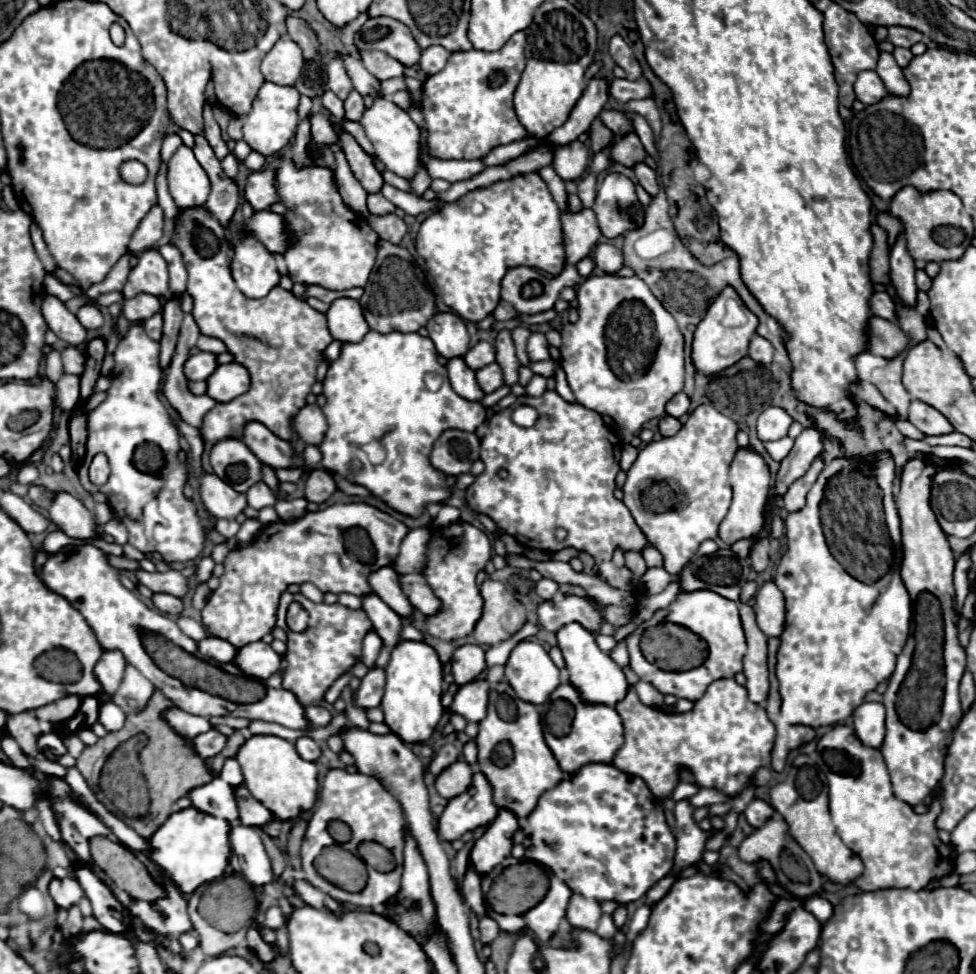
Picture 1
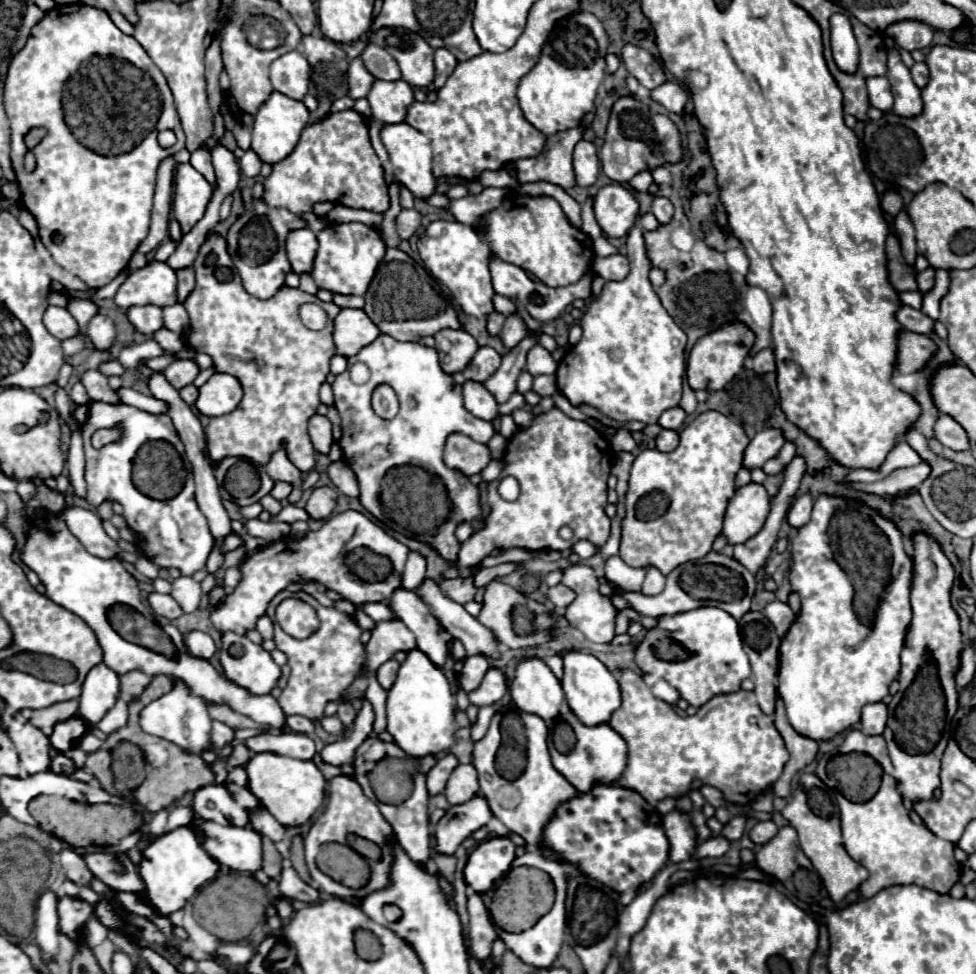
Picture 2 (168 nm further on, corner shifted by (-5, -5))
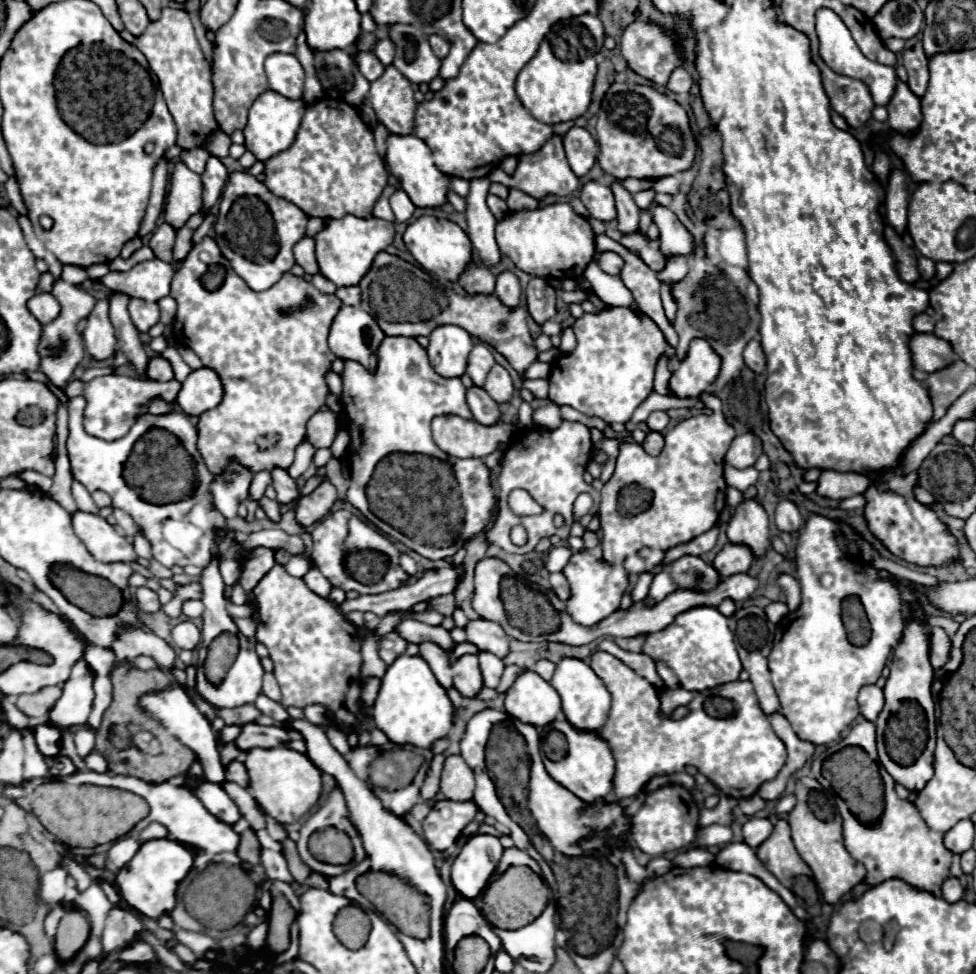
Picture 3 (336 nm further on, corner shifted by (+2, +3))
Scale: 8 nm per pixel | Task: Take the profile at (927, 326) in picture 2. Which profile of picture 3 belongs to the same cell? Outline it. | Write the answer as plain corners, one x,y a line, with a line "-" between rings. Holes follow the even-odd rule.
916,314
914,316
914,330
916,332
932,332
934,330
934,320
928,314

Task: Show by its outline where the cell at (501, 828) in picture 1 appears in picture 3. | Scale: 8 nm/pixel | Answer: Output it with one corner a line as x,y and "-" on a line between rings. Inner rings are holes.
472,836
452,864
452,884
468,900
476,898
490,882
498,860
502,858
502,844
496,836

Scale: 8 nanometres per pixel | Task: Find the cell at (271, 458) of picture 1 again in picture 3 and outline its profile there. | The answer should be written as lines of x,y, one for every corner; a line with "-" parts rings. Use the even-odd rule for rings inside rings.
272,468
272,486
276,488
278,502
290,502
298,496
298,486
296,480
288,474
286,468

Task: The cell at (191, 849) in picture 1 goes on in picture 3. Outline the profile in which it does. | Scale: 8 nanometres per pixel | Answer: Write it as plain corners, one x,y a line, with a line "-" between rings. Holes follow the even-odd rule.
158,838
148,840
140,846
136,856
118,870
116,874
116,886
122,894
122,898
136,908
140,914
148,918
160,918
162,914
170,912
176,904
176,888
184,880
184,876
190,872
194,864
194,850
182,842
170,840
170,838

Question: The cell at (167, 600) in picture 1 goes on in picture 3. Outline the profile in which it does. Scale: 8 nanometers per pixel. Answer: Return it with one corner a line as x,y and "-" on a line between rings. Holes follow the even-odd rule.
146,586
138,588
136,598
138,598
140,610
144,610
144,612
156,612
156,610
162,608
162,606
160,606
160,600
158,600
158,594
156,594
154,590
146,588

